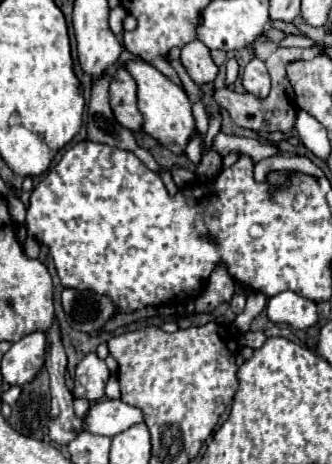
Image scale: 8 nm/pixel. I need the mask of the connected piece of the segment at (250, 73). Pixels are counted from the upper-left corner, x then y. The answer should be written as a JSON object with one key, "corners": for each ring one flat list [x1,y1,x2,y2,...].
{"corners":[[252,59,246,67,244,67,244,73,242,73,242,85,248,93,260,97,260,99,266,99,268,93,270,93,270,77,268,77,268,71,266,71,266,65,264,61,260,59]]}

